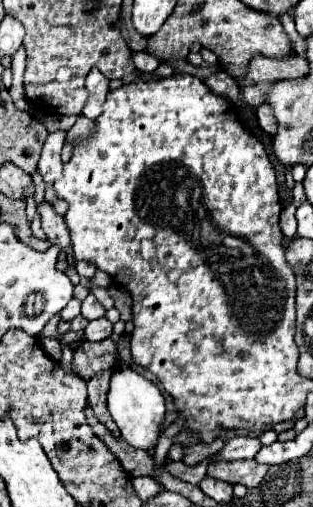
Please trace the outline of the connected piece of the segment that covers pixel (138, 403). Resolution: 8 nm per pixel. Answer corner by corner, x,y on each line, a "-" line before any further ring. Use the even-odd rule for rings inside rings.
113,333
111,339
115,341
115,347
117,347
117,353
115,353
117,367
113,369
111,385
109,385
109,391
107,391
107,409
111,413
111,419
117,423
121,437
129,445
151,451
157,445
161,425
163,425
163,419
165,419
165,399
163,399
163,395
161,395
161,391
155,383
151,383
149,379
145,379
143,375
139,375
131,367
127,367
125,361
121,361
121,355
119,355
121,335

